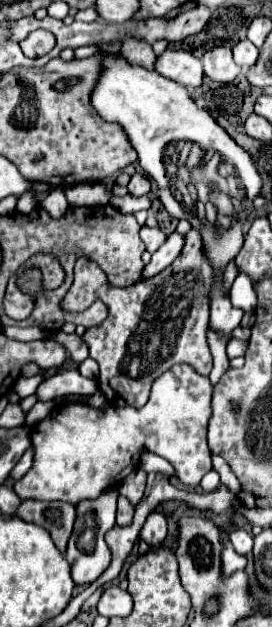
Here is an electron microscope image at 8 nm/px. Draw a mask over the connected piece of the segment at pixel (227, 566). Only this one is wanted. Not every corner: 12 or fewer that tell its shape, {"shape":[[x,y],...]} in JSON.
{"shape":[[223,529],[223,575],[245,569],[247,559],[235,553]]}

